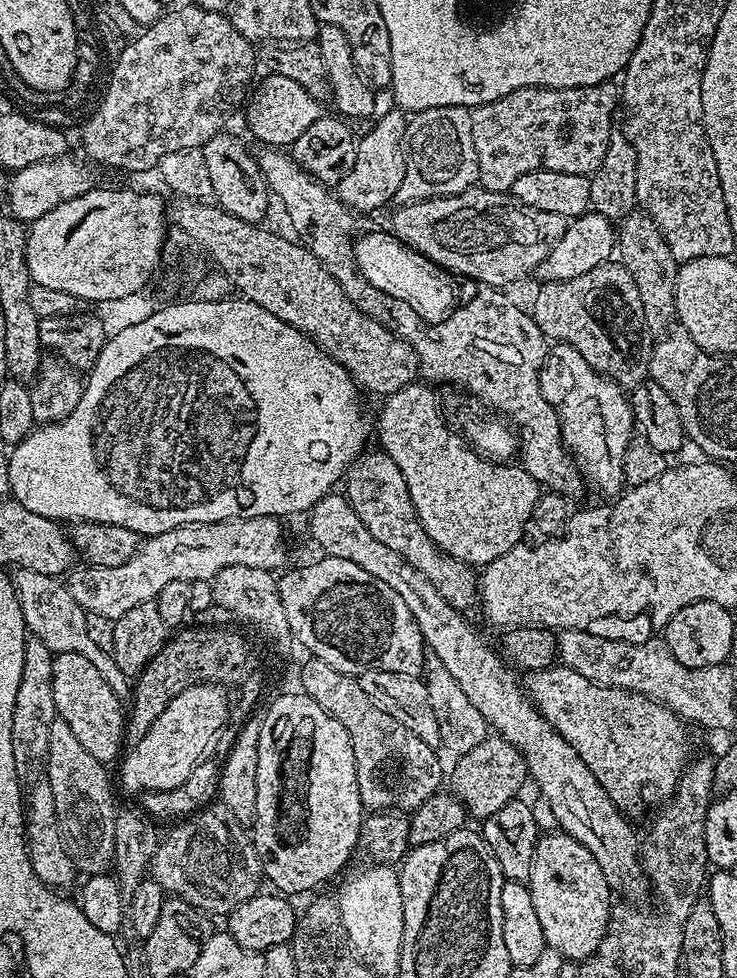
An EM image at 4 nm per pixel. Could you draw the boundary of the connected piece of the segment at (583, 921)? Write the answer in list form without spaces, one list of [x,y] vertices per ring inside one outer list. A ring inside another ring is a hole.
[[[553,830],[549,836],[541,835],[536,841],[534,870],[526,883],[530,898],[534,898],[545,945],[558,950],[568,962],[593,956],[604,941],[614,907],[613,889],[602,874],[602,866],[594,862],[594,854],[566,832]]]

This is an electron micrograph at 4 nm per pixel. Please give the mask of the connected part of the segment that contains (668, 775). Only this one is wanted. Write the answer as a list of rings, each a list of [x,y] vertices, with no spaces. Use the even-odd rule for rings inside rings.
[[[563,666],[527,673],[526,695],[539,708],[546,722],[550,722],[552,729],[562,738],[566,738],[570,746],[574,746],[578,758],[582,758],[582,762],[590,766],[590,774],[598,778],[610,802],[614,802],[614,806],[621,812],[633,814],[643,804],[659,805],[671,800],[684,769],[693,759],[694,751],[692,752],[692,740],[688,737],[689,725],[675,716],[665,704],[659,704],[640,692],[595,684],[590,682],[590,678],[582,678],[582,674]]]

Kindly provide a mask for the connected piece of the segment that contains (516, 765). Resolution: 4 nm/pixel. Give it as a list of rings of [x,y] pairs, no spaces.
[[[495,734],[485,735],[484,740],[474,746],[474,750],[456,756],[454,762],[451,791],[462,801],[469,817],[477,816],[480,822],[497,810],[502,810],[506,802],[517,799],[521,795],[520,787],[524,780],[526,784],[529,779],[528,763],[524,761],[520,749]]]

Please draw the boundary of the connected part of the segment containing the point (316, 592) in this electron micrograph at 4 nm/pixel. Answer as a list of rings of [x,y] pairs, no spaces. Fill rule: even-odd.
[[[321,555],[319,559],[301,568],[289,567],[283,573],[285,576],[281,575],[278,580],[286,622],[290,622],[295,643],[300,643],[309,657],[327,662],[347,676],[359,678],[363,672],[375,668],[390,670],[394,674],[420,676],[426,668],[426,645],[418,630],[418,622],[414,622],[414,614],[410,614],[406,602],[402,602],[402,594],[394,594],[386,582],[374,578],[374,574],[362,570],[362,566],[346,562],[346,558]]]

